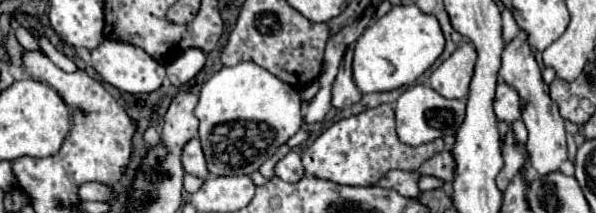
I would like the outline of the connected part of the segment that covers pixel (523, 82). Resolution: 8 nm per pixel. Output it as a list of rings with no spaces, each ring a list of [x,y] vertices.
[[[519,31],[503,49],[501,55],[501,69],[499,77],[513,87],[523,99],[525,99],[525,109],[523,109],[523,121],[529,129],[529,139],[527,139],[527,153],[531,155],[531,167],[537,169],[539,175],[547,175],[551,171],[557,171],[559,165],[567,159],[567,145],[565,145],[565,119],[559,115],[557,103],[549,97],[549,85],[541,77],[541,69],[531,53],[529,47],[529,35],[525,31]]]

